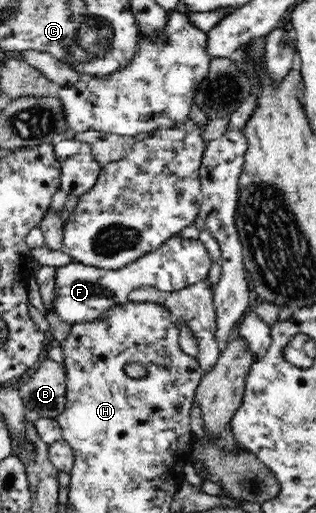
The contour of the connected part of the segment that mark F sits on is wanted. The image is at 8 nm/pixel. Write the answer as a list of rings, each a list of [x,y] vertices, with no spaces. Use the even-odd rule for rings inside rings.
[[[181,235],[162,243],[162,247],[129,263],[120,270],[107,270],[84,263],[70,262],[57,267],[55,271],[55,296],[53,311],[62,321],[71,326],[84,320],[94,320],[105,309],[118,302],[130,300],[132,291],[141,288],[156,288],[162,292],[178,292],[182,289],[203,283],[207,280],[208,270],[213,260],[207,248],[199,239],[184,239]]]

